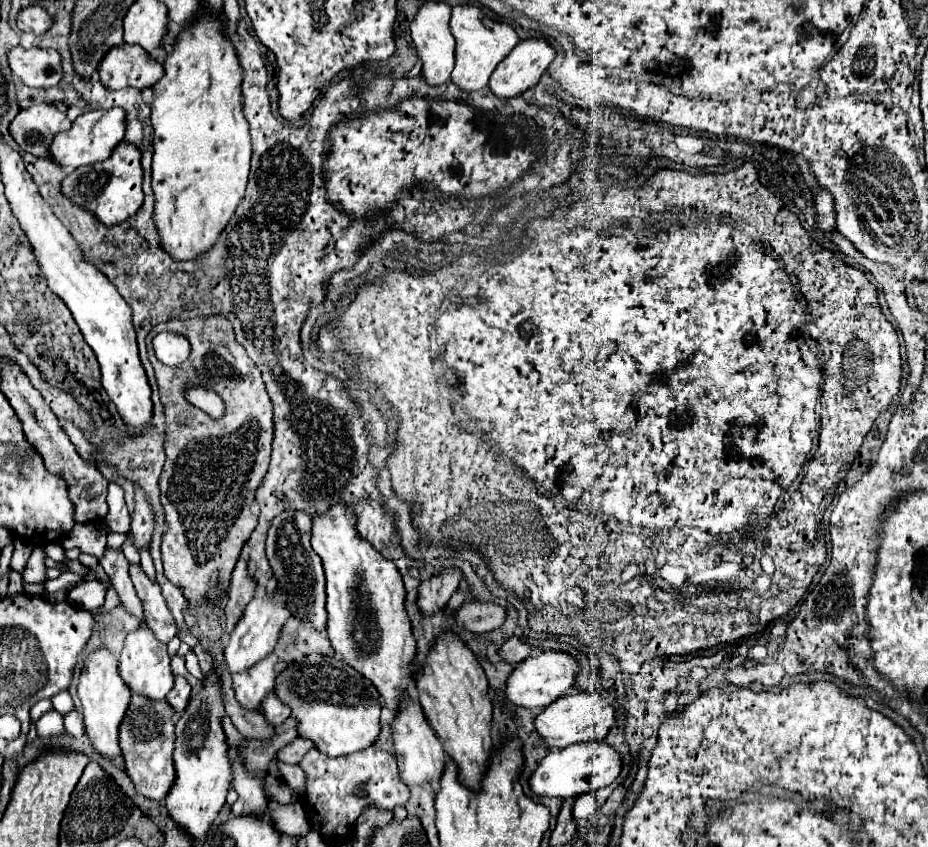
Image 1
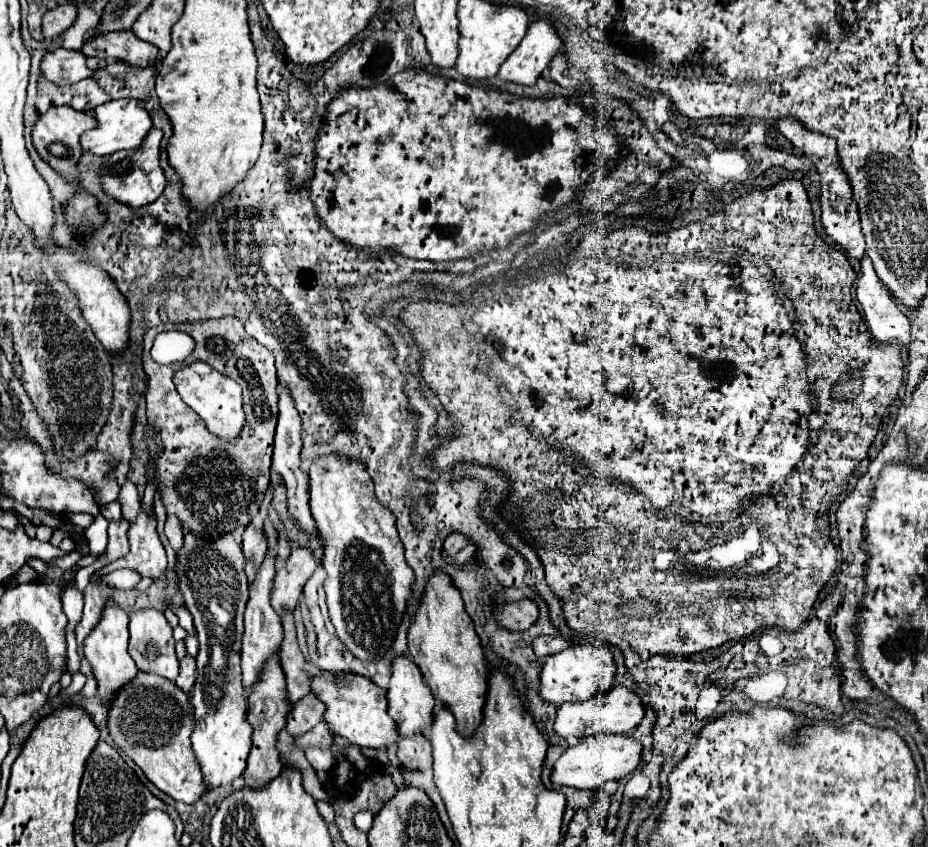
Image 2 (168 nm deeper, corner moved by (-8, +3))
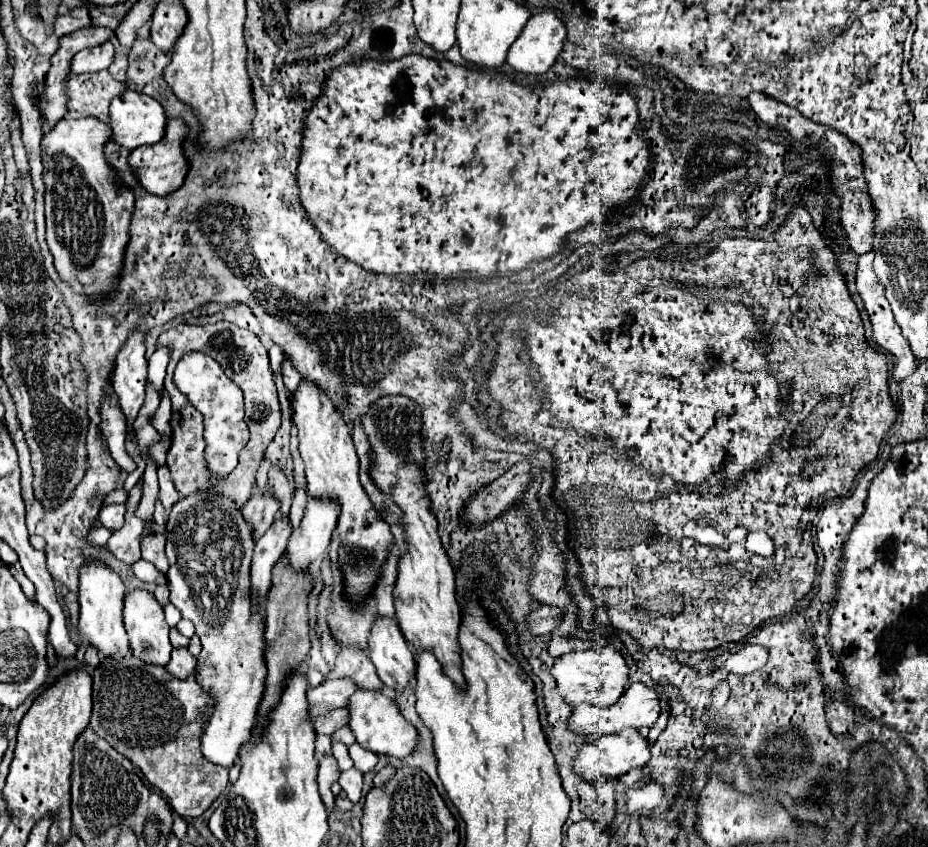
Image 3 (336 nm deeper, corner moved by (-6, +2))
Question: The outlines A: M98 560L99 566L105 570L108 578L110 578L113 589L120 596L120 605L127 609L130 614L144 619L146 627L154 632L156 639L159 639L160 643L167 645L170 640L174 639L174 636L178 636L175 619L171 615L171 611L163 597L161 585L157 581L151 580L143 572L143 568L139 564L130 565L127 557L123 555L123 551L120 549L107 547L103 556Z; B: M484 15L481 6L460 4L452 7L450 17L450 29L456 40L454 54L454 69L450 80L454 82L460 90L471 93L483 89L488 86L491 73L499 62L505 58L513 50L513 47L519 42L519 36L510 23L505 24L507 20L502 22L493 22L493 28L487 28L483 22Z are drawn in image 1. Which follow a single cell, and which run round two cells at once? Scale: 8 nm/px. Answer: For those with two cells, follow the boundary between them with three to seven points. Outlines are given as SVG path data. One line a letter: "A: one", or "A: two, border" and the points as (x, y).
A: two, border (130, 565), (127, 570), (128, 575), (142, 603), (144, 618)
B: one

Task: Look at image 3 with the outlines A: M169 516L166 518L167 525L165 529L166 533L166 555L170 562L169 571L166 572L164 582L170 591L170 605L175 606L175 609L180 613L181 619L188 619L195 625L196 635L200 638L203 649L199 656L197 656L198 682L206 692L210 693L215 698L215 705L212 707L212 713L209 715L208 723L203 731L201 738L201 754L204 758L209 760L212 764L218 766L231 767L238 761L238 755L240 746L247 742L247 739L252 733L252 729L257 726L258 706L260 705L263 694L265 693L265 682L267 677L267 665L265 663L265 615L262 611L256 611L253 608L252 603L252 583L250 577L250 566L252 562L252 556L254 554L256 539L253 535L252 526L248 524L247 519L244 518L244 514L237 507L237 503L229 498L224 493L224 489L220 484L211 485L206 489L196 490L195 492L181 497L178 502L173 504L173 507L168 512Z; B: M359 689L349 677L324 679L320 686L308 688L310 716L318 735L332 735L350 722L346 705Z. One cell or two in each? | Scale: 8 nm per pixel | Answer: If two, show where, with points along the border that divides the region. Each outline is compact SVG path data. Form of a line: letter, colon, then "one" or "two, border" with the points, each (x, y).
A: one
B: two, border (345, 707), (330, 709), (324, 714), (319, 715), (314, 721)

